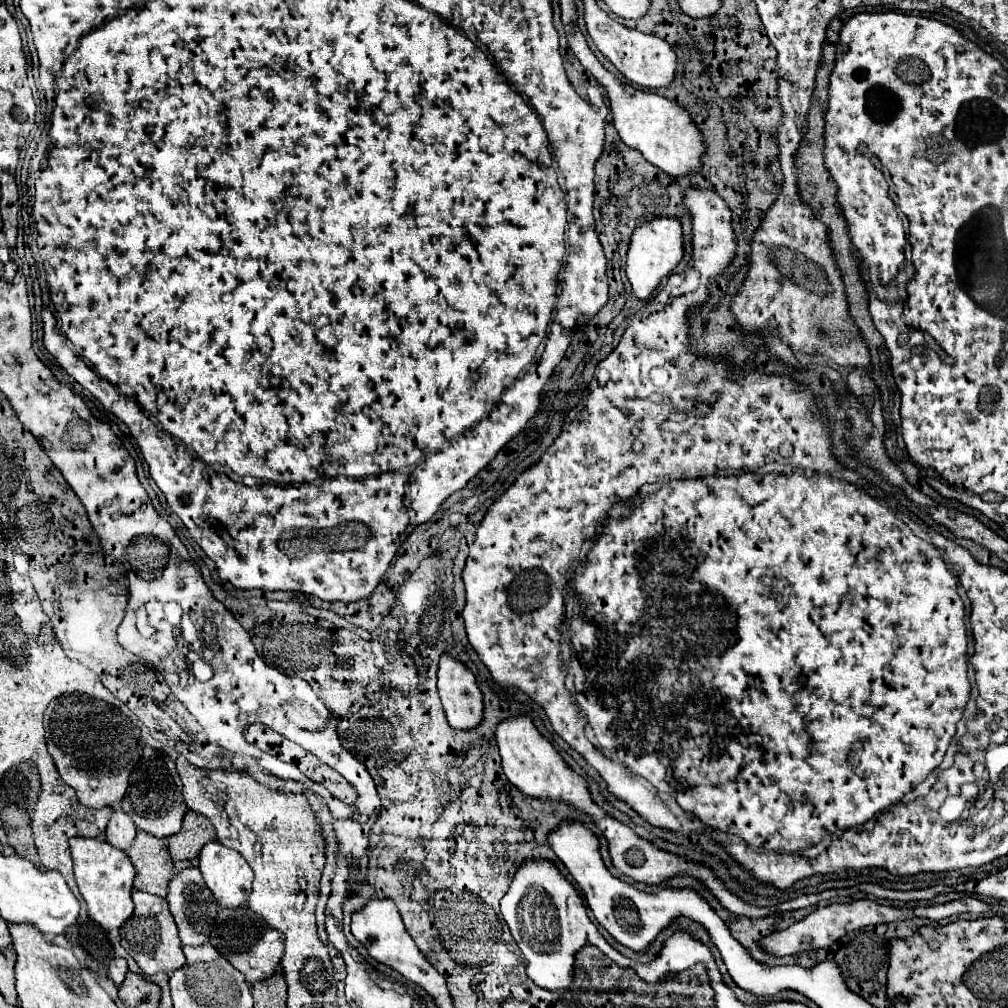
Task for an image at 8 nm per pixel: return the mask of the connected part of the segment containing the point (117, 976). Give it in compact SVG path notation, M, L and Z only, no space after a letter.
M114 958L114 960L110 962L108 970L110 970L110 978L114 980L114 984L116 984L116 986L120 986L120 984L122 984L122 980L124 980L124 976L126 976L126 972L128 972L126 960L124 960L124 958Z

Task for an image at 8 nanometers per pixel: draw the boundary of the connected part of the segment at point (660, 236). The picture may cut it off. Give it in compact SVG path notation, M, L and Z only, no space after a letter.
M658 218L634 230L630 250L628 250L628 260L626 260L626 274L638 298L642 300L650 298L650 294L660 284L660 280L666 278L678 266L678 262L684 256L682 238L684 234L682 234L682 224L678 218Z

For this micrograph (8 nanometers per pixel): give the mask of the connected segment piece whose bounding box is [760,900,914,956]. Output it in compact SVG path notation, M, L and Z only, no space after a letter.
M856 900L852 904L830 904L830 906L814 910L812 914L808 914L806 918L802 918L800 922L792 924L786 930L772 932L772 934L764 936L760 940L760 946L762 946L764 952L768 952L772 956L792 956L792 954L800 954L800 952L806 952L806 950L828 948L834 942L838 942L844 934L848 934L852 930L858 930L858 928L896 922L896 920L906 920L906 918L912 918L912 916L914 916L914 910L882 906L882 904L876 904L872 900Z

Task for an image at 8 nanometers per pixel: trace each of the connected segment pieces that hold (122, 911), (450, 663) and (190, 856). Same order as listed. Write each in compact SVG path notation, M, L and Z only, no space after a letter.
M76 836L70 840L70 848L72 848L76 884L78 884L82 898L88 904L90 918L106 930L120 928L126 922L126 918L134 912L134 902L130 898L134 866L128 858L128 854L124 850L108 844L102 836L98 836L98 838Z
M452 656L440 658L438 694L448 724L454 730L472 730L482 722L482 694L476 678Z
M188 810L180 832L168 838L168 850L174 862L194 860L202 846L212 840L216 840L216 830L212 822L206 816Z

